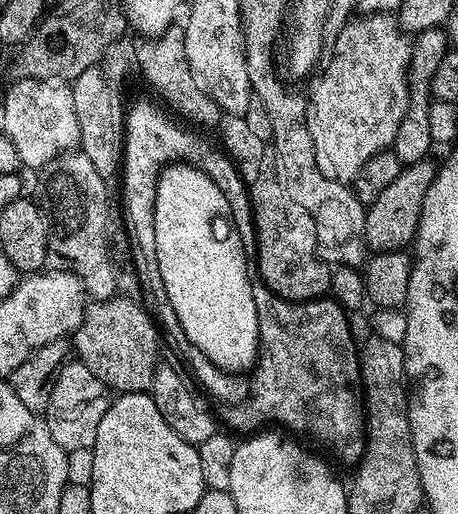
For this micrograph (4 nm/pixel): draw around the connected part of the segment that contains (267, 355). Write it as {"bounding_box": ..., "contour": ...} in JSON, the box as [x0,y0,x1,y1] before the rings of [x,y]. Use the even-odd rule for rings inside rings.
{"bounding_box":[122,102,366,463],"contour":[[[136,102],[132,107],[127,107],[122,176],[124,174],[124,230],[128,233],[136,278],[148,297],[147,305],[155,321],[166,334],[178,326],[162,284],[154,244],[156,182],[163,167],[173,164],[197,166],[206,172],[206,176],[210,176],[210,180],[214,180],[214,184],[218,184],[218,188],[222,188],[222,196],[226,196],[232,223],[240,233],[244,255],[248,260],[246,276],[250,280],[254,308],[258,308],[260,353],[256,355],[256,364],[250,374],[248,395],[237,406],[229,406],[223,411],[223,425],[225,422],[236,430],[256,432],[267,427],[264,426],[267,422],[277,422],[285,426],[280,427],[285,431],[293,430],[288,432],[301,434],[296,435],[301,439],[309,438],[313,447],[321,446],[316,448],[325,455],[337,454],[344,462],[359,463],[364,455],[366,433],[364,387],[360,381],[358,342],[352,339],[352,330],[348,327],[349,315],[328,296],[309,302],[291,302],[270,292],[255,262],[256,227],[252,225],[248,187],[240,176],[240,169],[215,141],[212,143],[210,139],[203,138],[200,135],[203,133],[181,124],[167,109],[152,102]]]}

